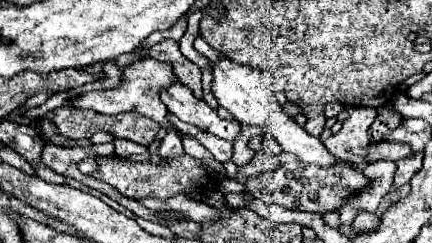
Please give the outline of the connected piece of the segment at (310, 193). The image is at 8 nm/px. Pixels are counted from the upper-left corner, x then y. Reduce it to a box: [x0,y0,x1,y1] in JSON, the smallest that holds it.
[237,151,369,213]

